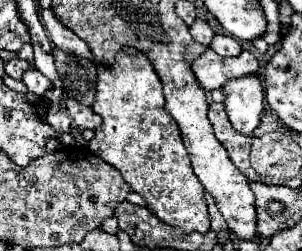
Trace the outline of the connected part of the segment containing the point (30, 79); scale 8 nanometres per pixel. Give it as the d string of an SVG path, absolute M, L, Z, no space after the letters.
M27 70L25 74L23 74L23 82L25 82L25 86L29 88L29 92L33 92L33 94L39 94L39 96L43 96L47 90L51 90L53 86L51 86L51 80L47 80L41 72L37 72L37 70Z

